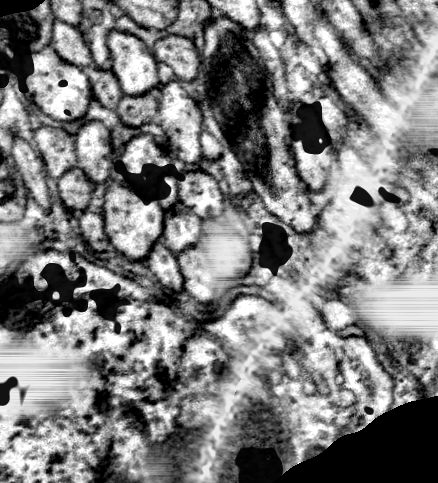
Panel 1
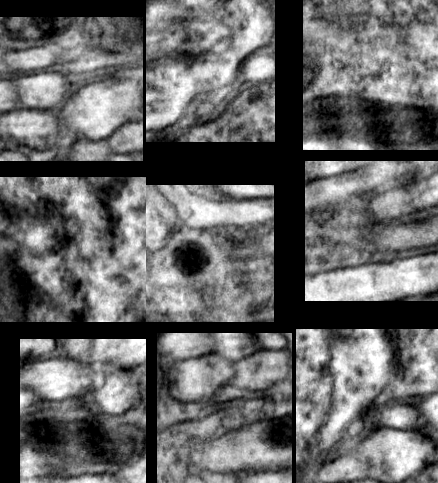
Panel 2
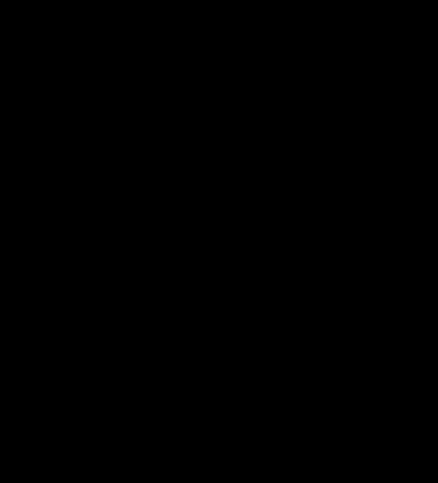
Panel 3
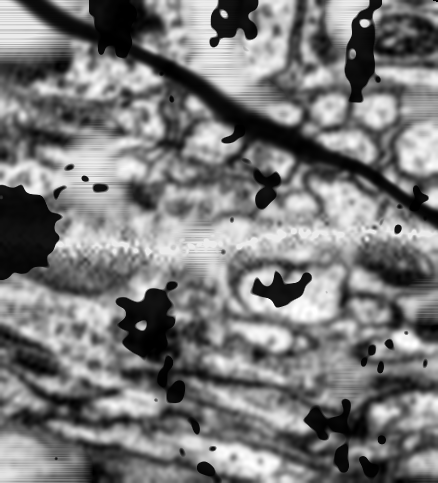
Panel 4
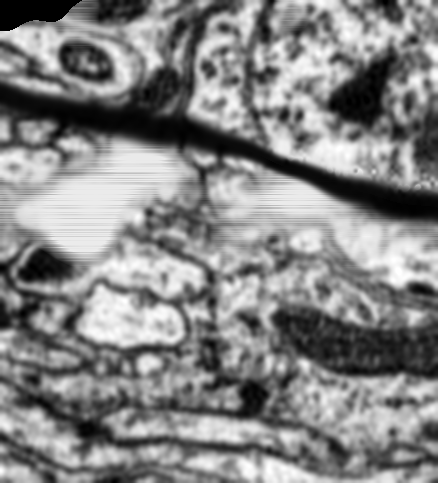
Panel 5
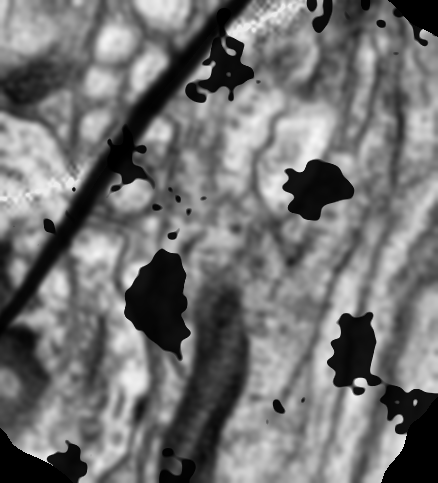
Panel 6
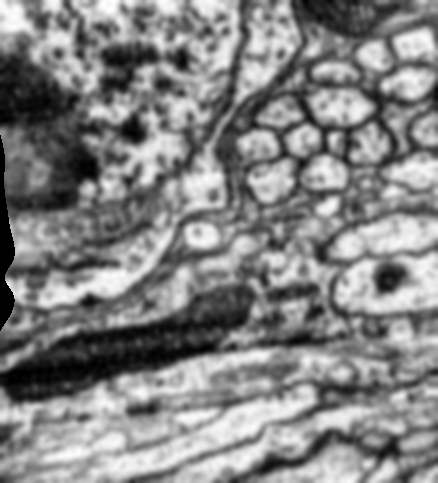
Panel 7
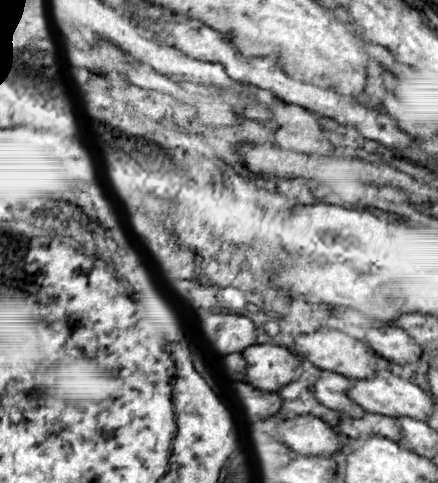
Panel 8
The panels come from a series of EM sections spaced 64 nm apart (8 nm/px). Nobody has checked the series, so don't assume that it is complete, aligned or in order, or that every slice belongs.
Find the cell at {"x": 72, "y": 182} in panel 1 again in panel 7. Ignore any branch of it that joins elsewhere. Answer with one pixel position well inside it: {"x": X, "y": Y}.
{"x": 376, "y": 55}

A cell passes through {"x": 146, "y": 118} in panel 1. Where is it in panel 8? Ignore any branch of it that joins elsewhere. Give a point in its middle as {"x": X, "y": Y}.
{"x": 333, "y": 391}

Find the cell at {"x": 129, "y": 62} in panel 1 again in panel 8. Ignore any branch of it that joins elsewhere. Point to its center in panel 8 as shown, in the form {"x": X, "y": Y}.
{"x": 395, "y": 398}

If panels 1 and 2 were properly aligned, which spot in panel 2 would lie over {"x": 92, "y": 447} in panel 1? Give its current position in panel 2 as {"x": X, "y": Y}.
{"x": 34, "y": 197}

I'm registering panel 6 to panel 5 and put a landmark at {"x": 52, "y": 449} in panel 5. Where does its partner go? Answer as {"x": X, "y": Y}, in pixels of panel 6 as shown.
{"x": 436, "y": 150}

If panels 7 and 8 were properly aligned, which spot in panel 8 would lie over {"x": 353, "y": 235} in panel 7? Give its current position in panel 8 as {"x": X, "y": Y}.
{"x": 268, "y": 273}

